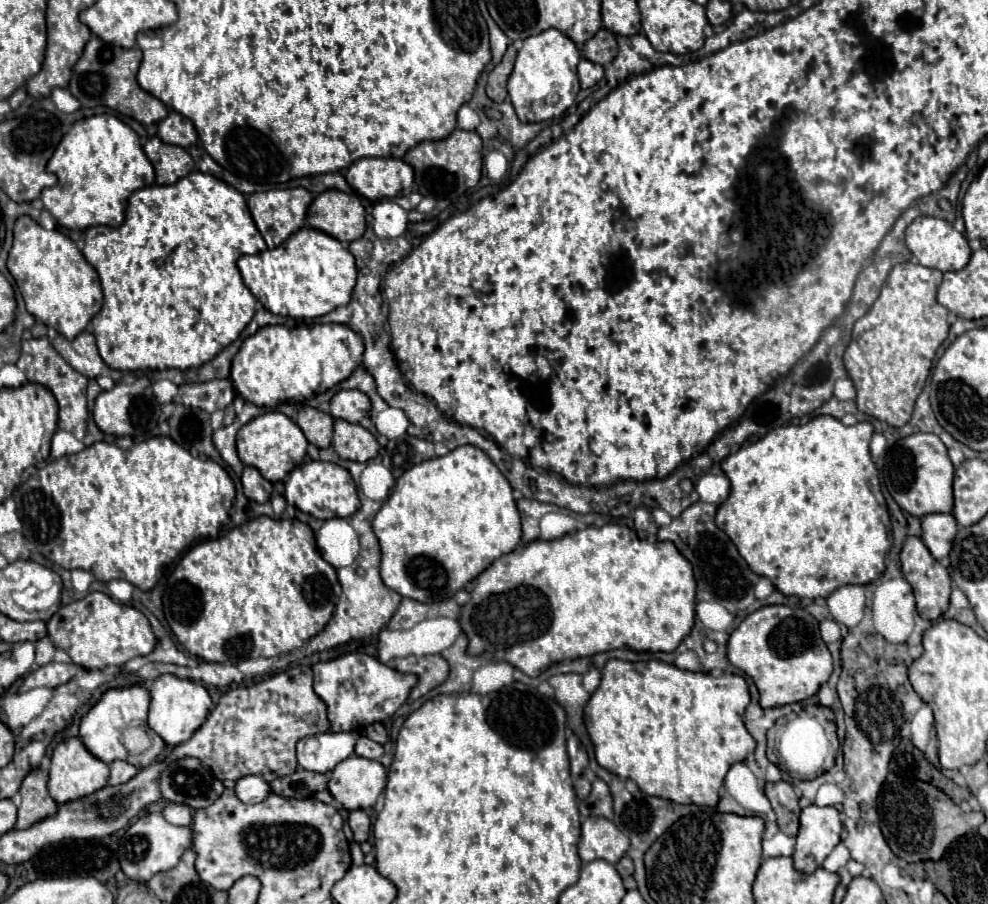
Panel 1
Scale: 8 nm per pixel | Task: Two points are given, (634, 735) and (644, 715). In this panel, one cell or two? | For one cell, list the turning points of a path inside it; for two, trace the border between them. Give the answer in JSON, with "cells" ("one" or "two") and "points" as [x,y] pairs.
{"cells":"one","points":[[640,726]]}

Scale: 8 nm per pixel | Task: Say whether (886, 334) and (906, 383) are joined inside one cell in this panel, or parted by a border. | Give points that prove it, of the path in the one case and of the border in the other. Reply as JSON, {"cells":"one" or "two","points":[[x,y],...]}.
{"cells":"one","points":[[908,361]]}

